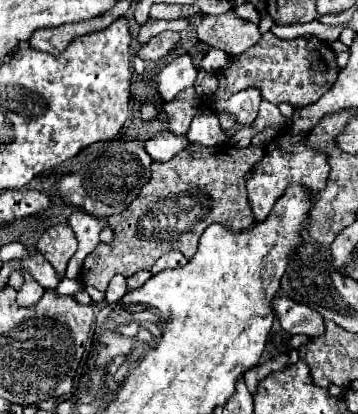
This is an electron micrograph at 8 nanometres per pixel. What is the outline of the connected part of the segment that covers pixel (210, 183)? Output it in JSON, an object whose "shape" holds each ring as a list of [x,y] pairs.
{"shape":[[[189,144],[167,162],[153,162],[151,180],[143,186],[143,192],[131,202],[119,216],[111,216],[107,226],[113,228],[113,242],[99,242],[97,248],[85,258],[81,270],[81,284],[93,286],[105,292],[109,280],[115,274],[131,276],[137,270],[151,270],[155,260],[165,252],[179,250],[187,260],[197,252],[197,244],[205,228],[213,222],[225,226],[233,234],[253,226],[253,212],[247,204],[245,172],[263,158],[263,150],[255,146],[235,148],[221,144],[205,148]]]}

